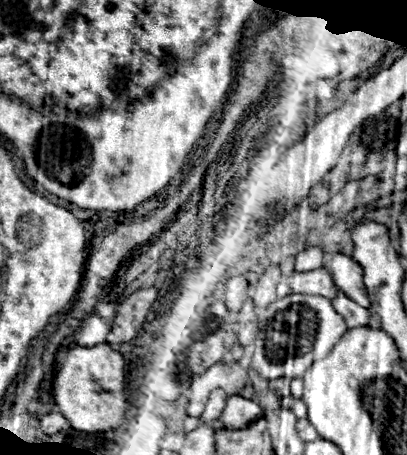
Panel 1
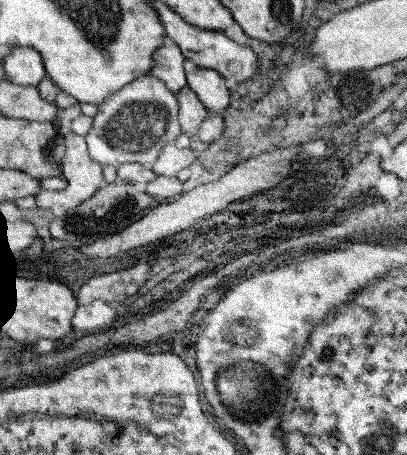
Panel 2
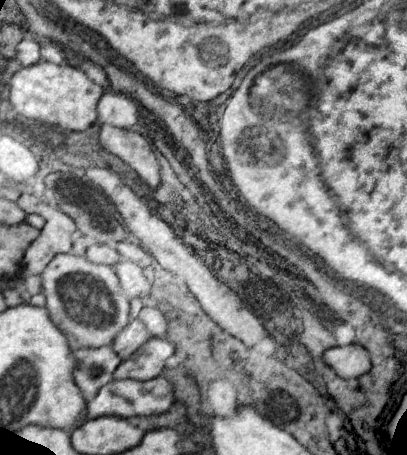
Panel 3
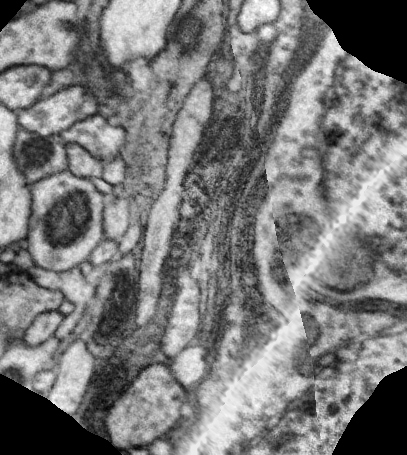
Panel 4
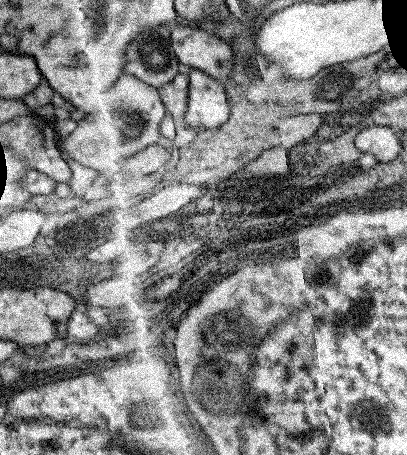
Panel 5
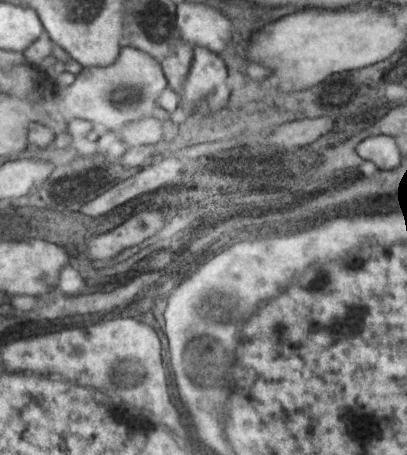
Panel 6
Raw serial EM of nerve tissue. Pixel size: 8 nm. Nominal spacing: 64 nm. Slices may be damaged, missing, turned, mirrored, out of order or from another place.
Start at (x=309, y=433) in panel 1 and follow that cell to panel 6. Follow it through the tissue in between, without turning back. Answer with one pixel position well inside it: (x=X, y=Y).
(x=39, y=50)

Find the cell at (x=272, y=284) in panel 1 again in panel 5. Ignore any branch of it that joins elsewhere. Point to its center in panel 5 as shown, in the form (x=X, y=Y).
(x=150, y=160)

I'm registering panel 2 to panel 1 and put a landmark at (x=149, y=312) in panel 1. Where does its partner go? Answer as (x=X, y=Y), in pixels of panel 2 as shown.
(x=116, y=271)

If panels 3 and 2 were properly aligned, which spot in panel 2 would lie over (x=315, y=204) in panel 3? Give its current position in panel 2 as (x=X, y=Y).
(x=314, y=297)

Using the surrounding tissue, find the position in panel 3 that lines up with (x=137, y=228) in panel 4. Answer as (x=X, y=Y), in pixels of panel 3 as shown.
(x=141, y=255)

